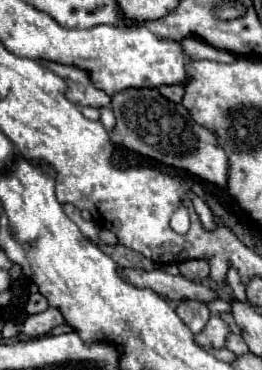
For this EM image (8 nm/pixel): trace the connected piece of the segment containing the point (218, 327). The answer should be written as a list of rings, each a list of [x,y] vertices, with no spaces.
[[[212,315],[210,321],[206,323],[206,327],[194,337],[194,341],[196,341],[196,345],[200,345],[204,349],[208,349],[208,347],[220,349],[220,347],[224,347],[228,333],[230,333],[228,325],[218,315]]]

